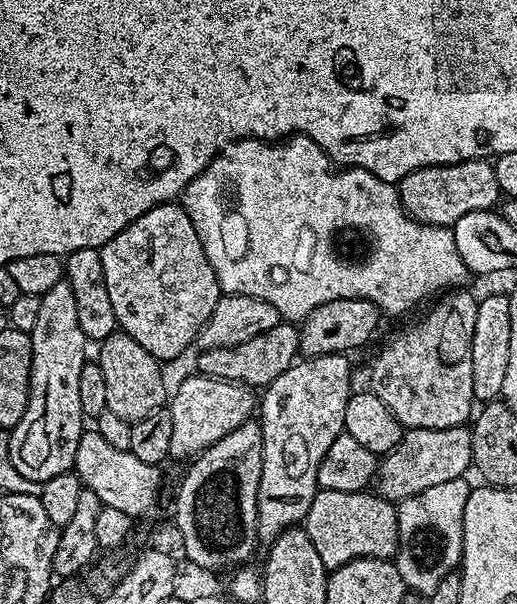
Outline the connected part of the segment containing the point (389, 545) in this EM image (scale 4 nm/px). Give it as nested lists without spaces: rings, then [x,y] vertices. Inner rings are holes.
[[[317,491],[302,521],[318,558],[322,558],[325,569],[335,570],[343,564],[361,558],[388,558],[397,551],[396,509],[379,495],[367,496],[367,491],[326,492]]]

